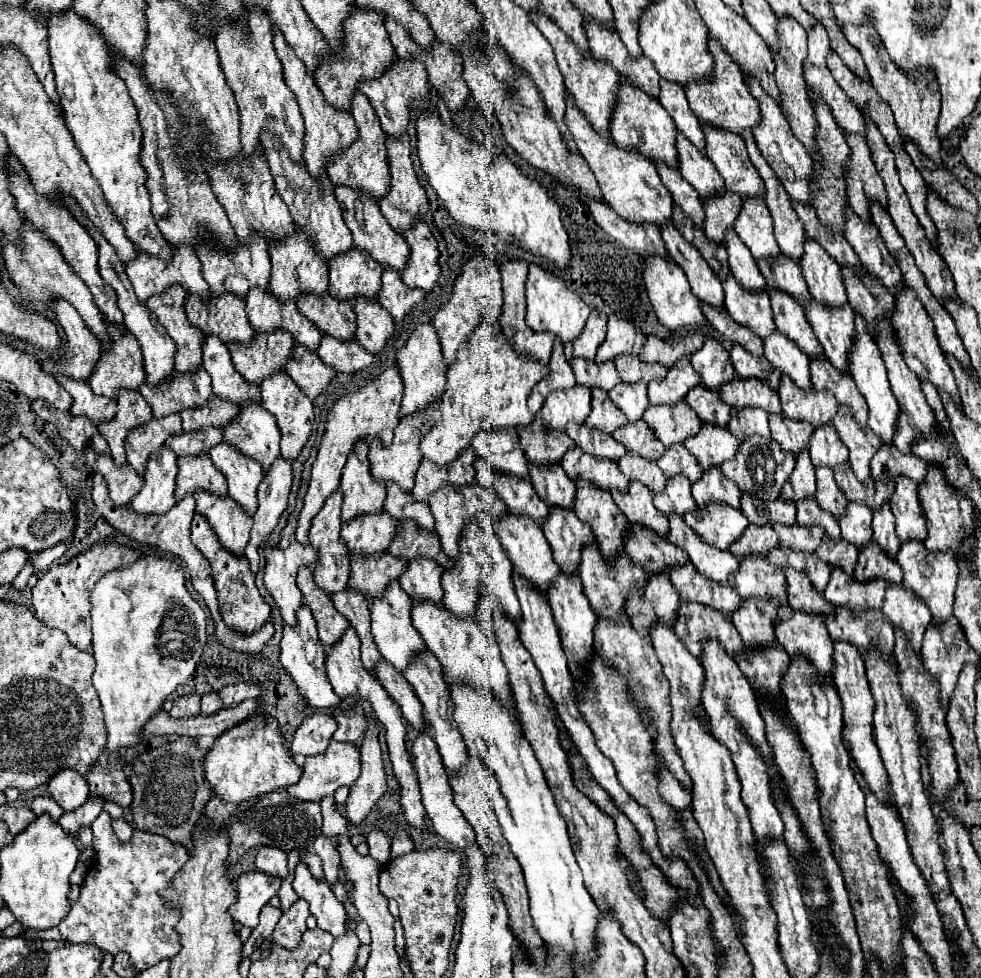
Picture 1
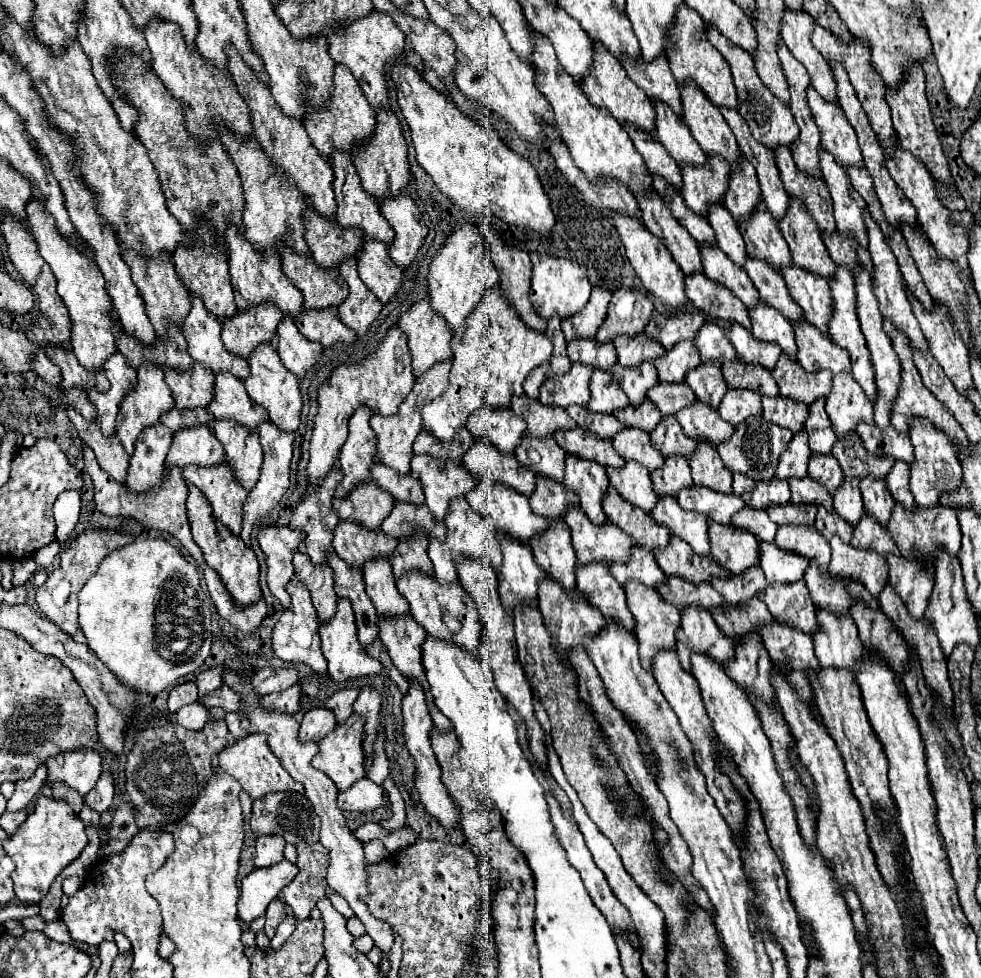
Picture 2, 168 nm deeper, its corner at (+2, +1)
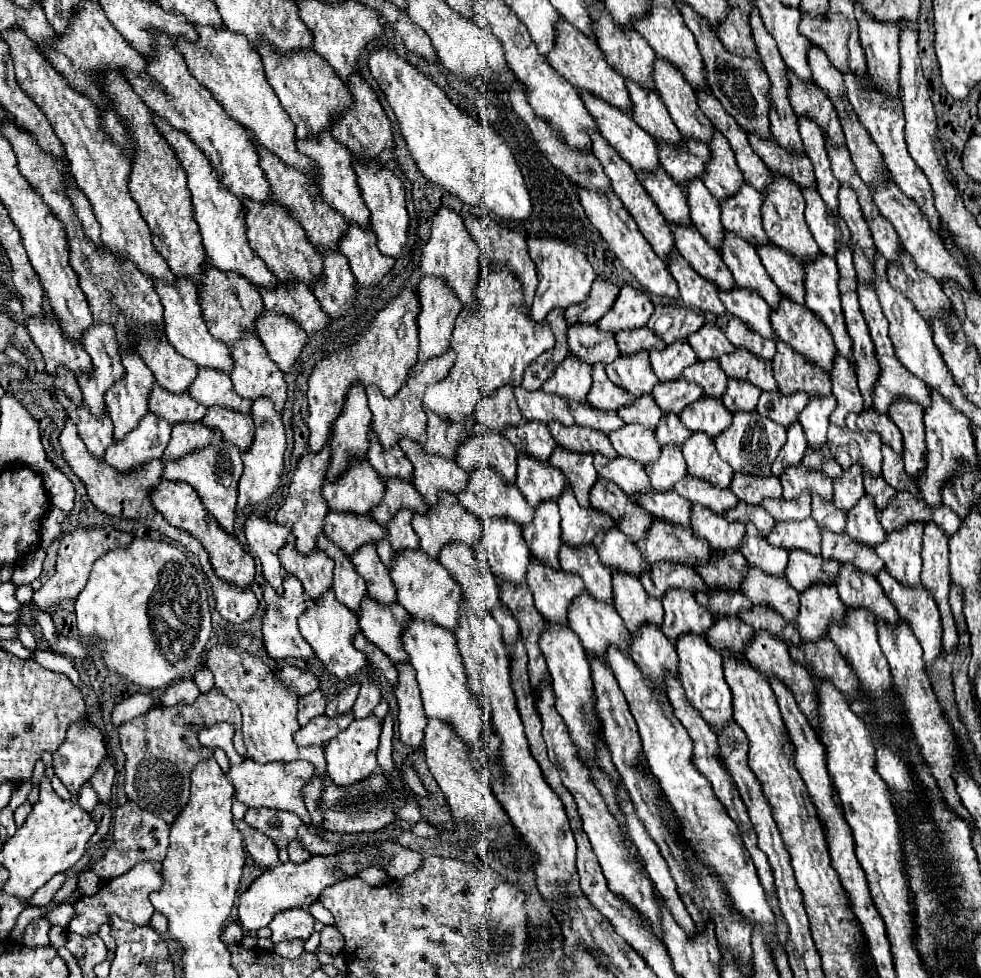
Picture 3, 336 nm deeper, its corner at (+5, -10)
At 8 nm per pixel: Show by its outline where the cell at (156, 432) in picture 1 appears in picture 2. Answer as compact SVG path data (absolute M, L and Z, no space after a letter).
M144 365L142 369L138 369L138 385L136 385L136 391L132 391L120 405L120 413L118 413L118 419L116 419L116 437L120 439L122 447L126 449L128 455L132 455L132 449L134 449L134 443L136 443L136 437L156 425L160 421L160 415L162 413L168 413L170 409L174 407L174 399L172 399L172 393L164 381L164 373L162 369L154 367L154 365Z

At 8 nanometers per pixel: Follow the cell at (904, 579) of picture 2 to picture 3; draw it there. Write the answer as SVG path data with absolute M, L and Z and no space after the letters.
M905 524L905 528L897 528L887 532L885 542L875 546L875 552L885 562L887 572L899 580L903 586L919 586L921 584L921 540L923 540L923 524Z

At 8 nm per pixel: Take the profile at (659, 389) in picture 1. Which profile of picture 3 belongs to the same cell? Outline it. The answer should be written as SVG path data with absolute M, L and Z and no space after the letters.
M677 340L677 344L669 344L665 350L653 350L649 354L651 366L661 382L681 378L681 372L697 360L693 348L685 340Z

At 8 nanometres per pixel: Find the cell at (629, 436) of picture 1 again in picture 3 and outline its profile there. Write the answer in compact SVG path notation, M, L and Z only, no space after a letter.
M639 396L633 400L633 404L619 408L617 414L625 420L625 424L643 424L647 428L655 428L663 416L661 408L657 408L657 402L653 396Z

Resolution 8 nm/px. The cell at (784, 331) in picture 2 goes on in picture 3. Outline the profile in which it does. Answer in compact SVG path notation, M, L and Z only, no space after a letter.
M735 286L733 290L719 290L719 296L727 312L739 316L751 330L759 332L761 336L765 338L771 336L777 340L771 328L771 322L769 322L771 306L765 300L761 300L761 296L757 296L755 292L749 292L747 288L739 288L739 286Z

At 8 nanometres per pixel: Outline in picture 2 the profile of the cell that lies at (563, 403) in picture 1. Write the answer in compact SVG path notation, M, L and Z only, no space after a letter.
M572 363L572 369L560 377L548 379L540 387L540 397L538 401L542 405L552 405L552 407L562 407L566 409L568 405L586 405L590 399L590 375L592 375L590 365L578 365Z

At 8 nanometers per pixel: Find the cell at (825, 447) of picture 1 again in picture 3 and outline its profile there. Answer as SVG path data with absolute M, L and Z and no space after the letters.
M817 396L817 400L809 400L805 410L801 410L799 422L805 430L807 442L811 448L821 448L827 442L827 426L829 416L835 408L833 396Z

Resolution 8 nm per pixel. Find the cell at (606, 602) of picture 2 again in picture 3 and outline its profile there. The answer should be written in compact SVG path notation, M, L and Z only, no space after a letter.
M563 544L559 562L563 570L577 572L583 578L585 588L593 592L597 600L611 600L611 572L601 564L593 544L589 544L589 548L581 548L581 552L573 552L573 548L565 548Z

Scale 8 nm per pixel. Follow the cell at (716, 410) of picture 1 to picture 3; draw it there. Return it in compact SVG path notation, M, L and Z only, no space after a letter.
M705 360L705 362L695 362L689 368L685 368L683 378L699 384L705 390L705 396L713 396L713 398L721 398L725 388L727 388L727 376L725 372L721 372L719 360Z

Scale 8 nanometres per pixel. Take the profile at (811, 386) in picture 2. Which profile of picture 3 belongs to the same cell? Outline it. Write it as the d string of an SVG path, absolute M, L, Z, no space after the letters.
M777 342L777 354L773 358L773 374L775 374L775 380L783 394L793 394L793 392L803 390L809 396L815 396L815 394L831 396L829 372L821 372L821 368L809 366L809 362L803 356L797 356L797 352L793 352L793 348L789 348L789 344L785 344L785 342Z

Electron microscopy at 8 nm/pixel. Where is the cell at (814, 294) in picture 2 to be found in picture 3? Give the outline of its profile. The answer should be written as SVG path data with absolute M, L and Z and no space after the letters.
M775 244L769 248L757 248L757 254L771 276L771 280L779 286L781 294L791 298L793 302L805 302L805 286L803 286L803 262L799 256L793 256Z

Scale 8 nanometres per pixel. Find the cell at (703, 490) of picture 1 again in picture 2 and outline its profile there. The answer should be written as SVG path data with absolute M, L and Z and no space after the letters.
M702 443L688 459L692 467L692 479L698 487L708 487L718 493L732 493L732 473L720 461L720 455L712 445Z

